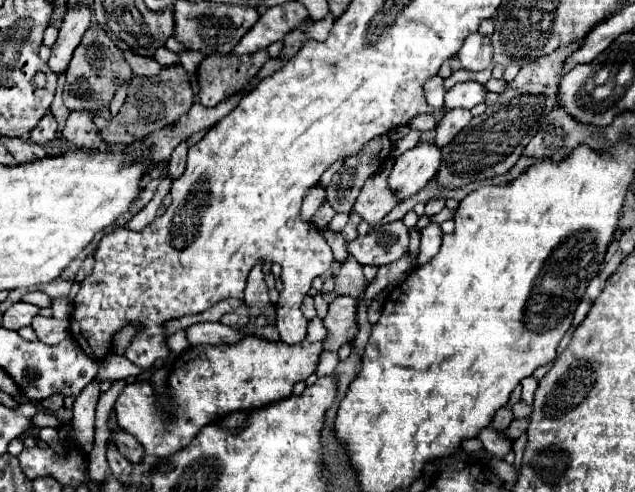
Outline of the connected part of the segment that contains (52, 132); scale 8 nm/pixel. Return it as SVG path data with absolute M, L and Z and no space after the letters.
M47 113L47 115L39 121L39 125L31 131L31 141L35 141L37 145L45 145L45 143L53 141L55 137L57 137L57 123L55 123L53 115Z

